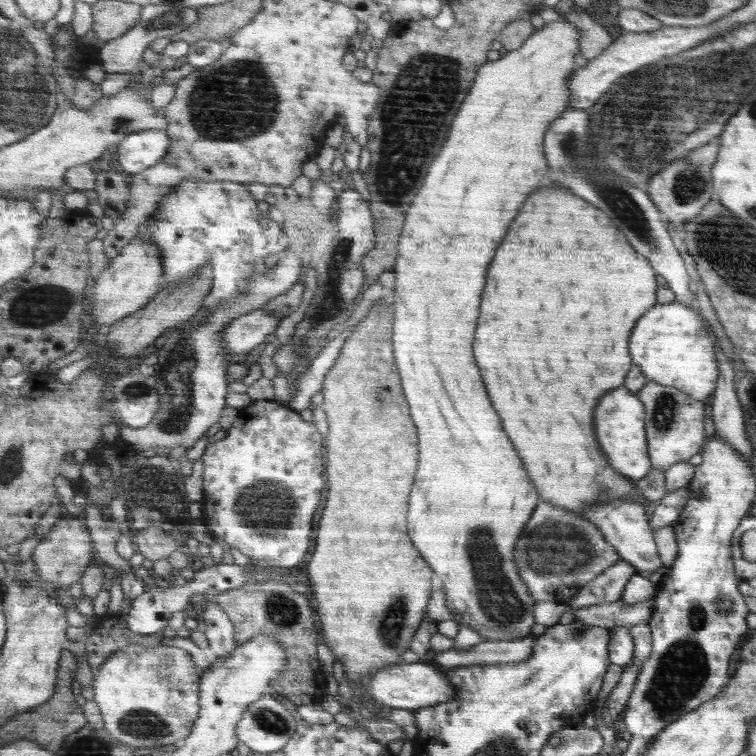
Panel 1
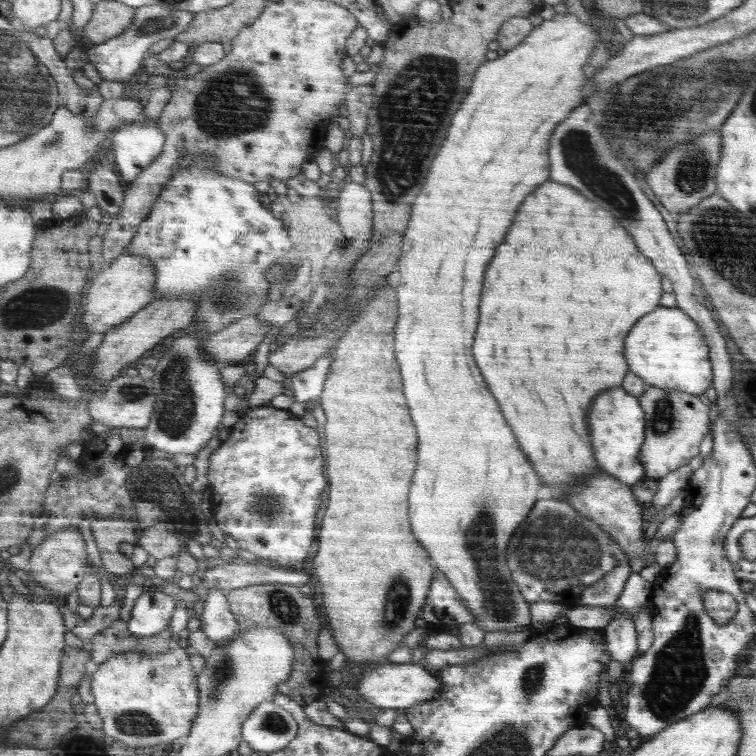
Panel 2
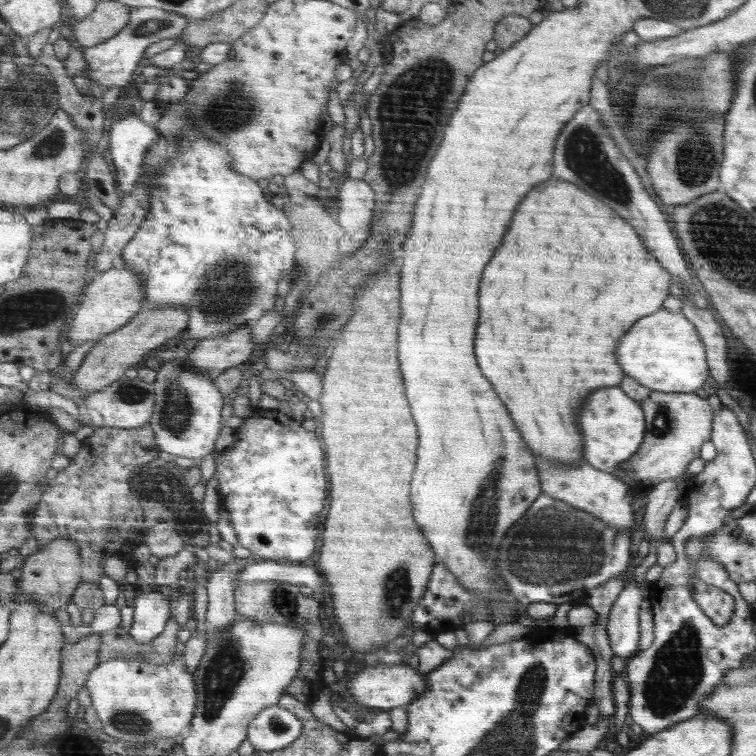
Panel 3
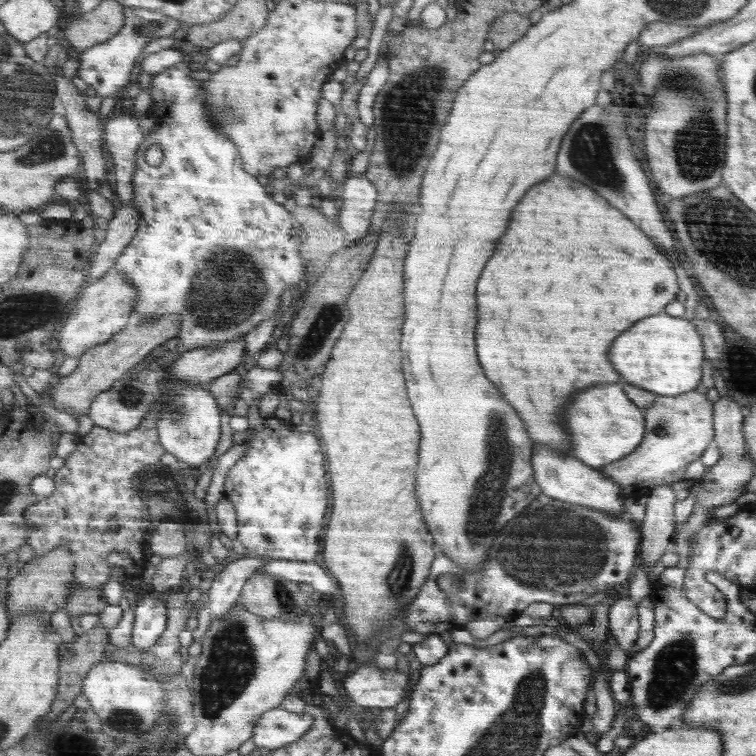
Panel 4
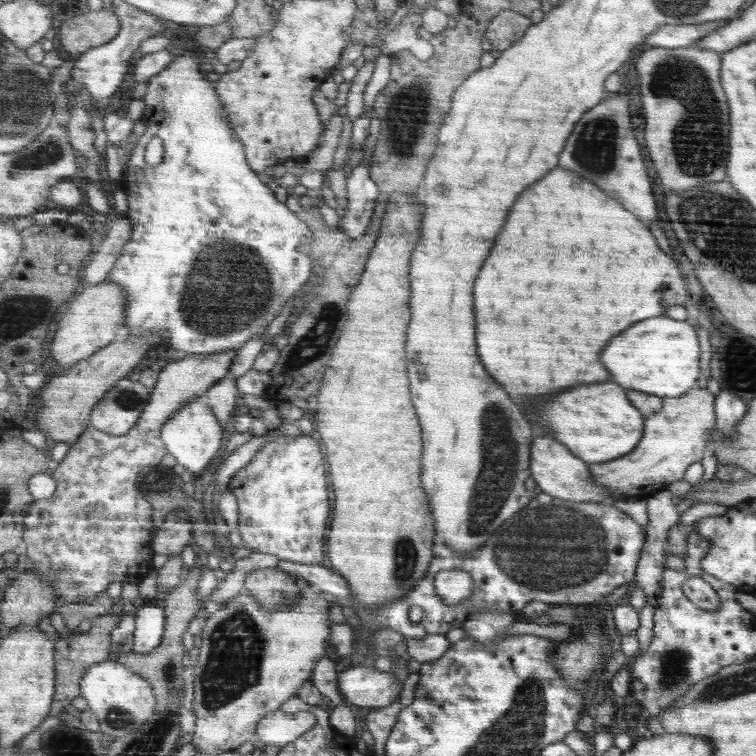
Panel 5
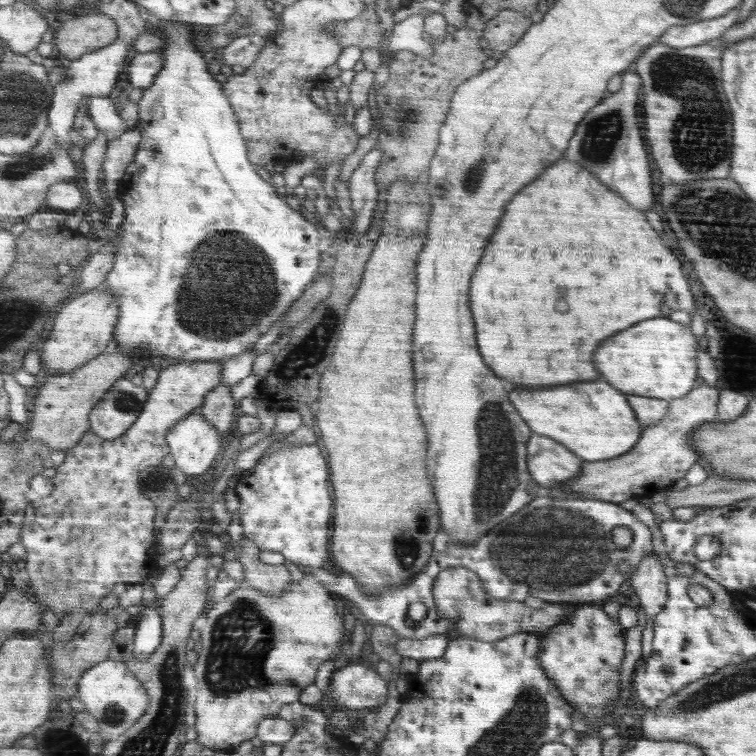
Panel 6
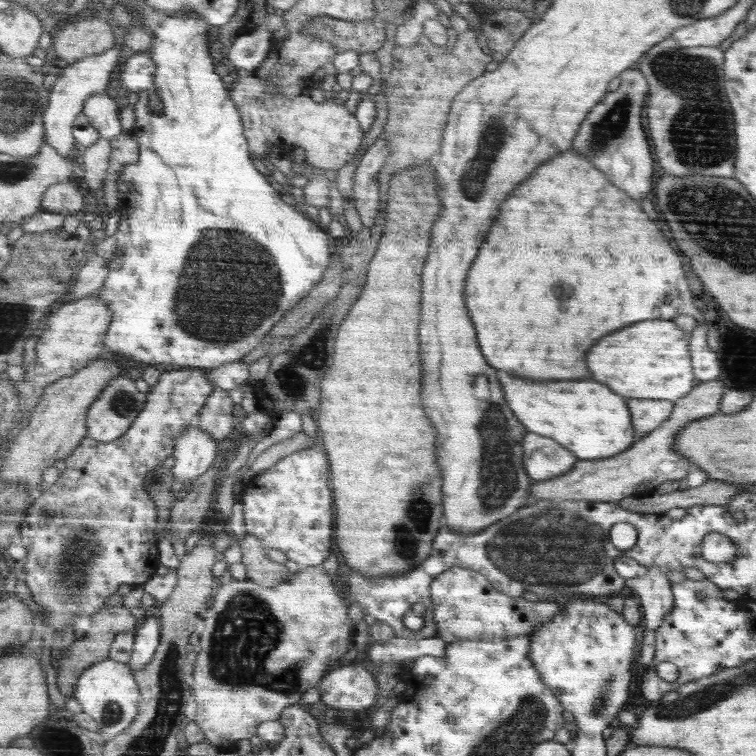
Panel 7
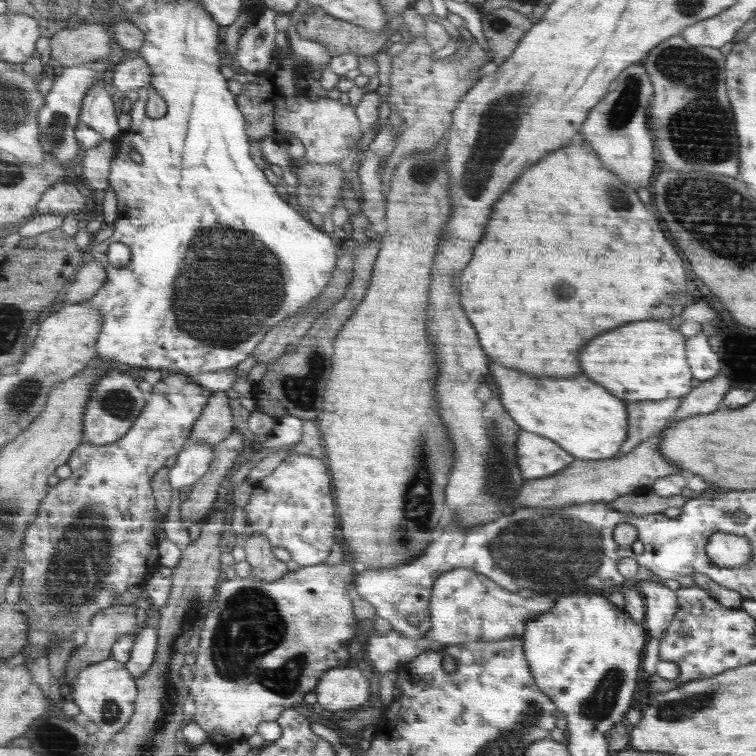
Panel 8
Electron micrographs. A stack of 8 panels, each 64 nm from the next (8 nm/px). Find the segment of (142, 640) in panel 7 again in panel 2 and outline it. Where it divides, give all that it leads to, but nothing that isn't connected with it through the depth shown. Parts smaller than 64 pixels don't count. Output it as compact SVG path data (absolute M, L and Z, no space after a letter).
M162 590L143 593L137 600L129 622L129 632L136 637L154 637L170 627L178 600Z

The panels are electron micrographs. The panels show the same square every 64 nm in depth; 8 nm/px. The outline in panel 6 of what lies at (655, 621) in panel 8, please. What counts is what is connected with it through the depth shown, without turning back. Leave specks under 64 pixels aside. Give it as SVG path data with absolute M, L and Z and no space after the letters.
M654 551L636 566L636 570L628 579L628 584L634 589L634 592L636 591L635 595L638 596L646 617L652 622L666 605L667 579L662 563Z

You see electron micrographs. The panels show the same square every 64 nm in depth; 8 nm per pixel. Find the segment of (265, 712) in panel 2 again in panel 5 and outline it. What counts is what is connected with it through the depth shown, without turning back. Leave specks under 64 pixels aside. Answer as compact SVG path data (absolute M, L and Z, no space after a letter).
M279 709L267 714L258 724L258 740L266 746L284 747L285 744L296 741L310 731L315 722L316 717L308 712L286 714Z

